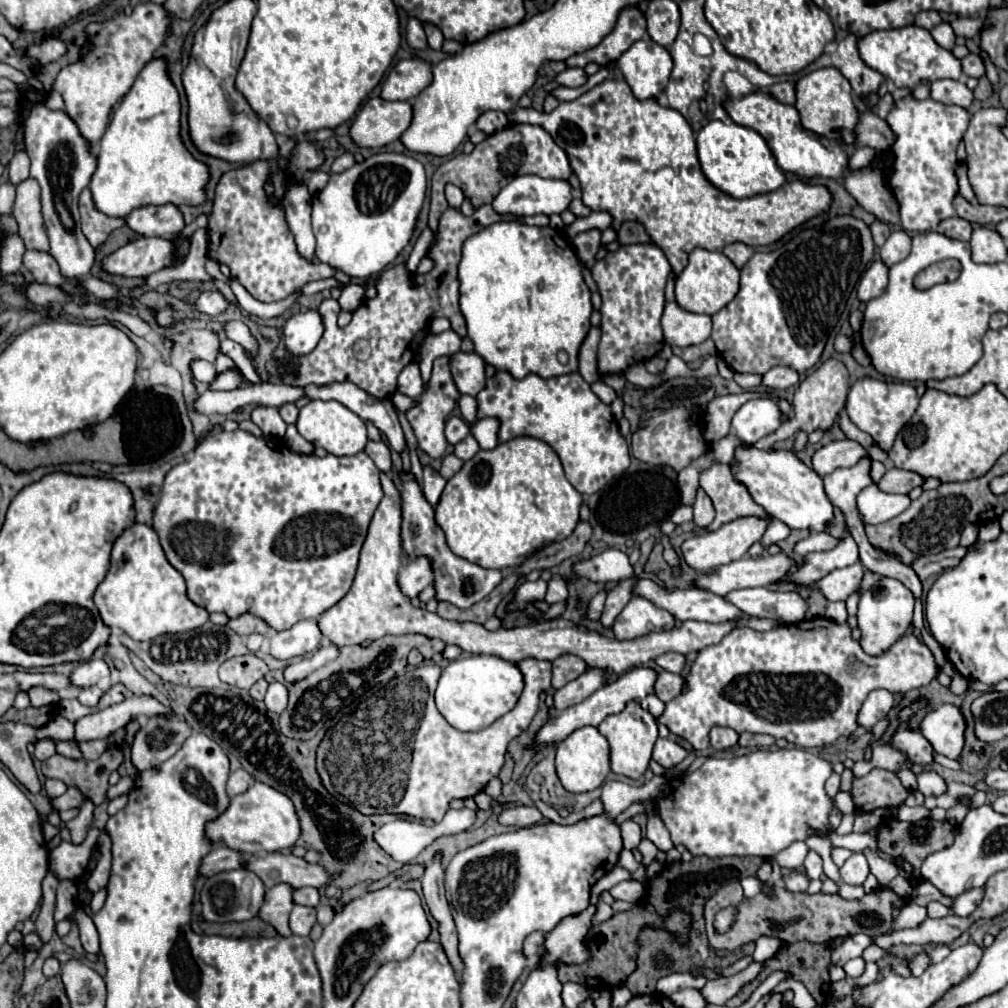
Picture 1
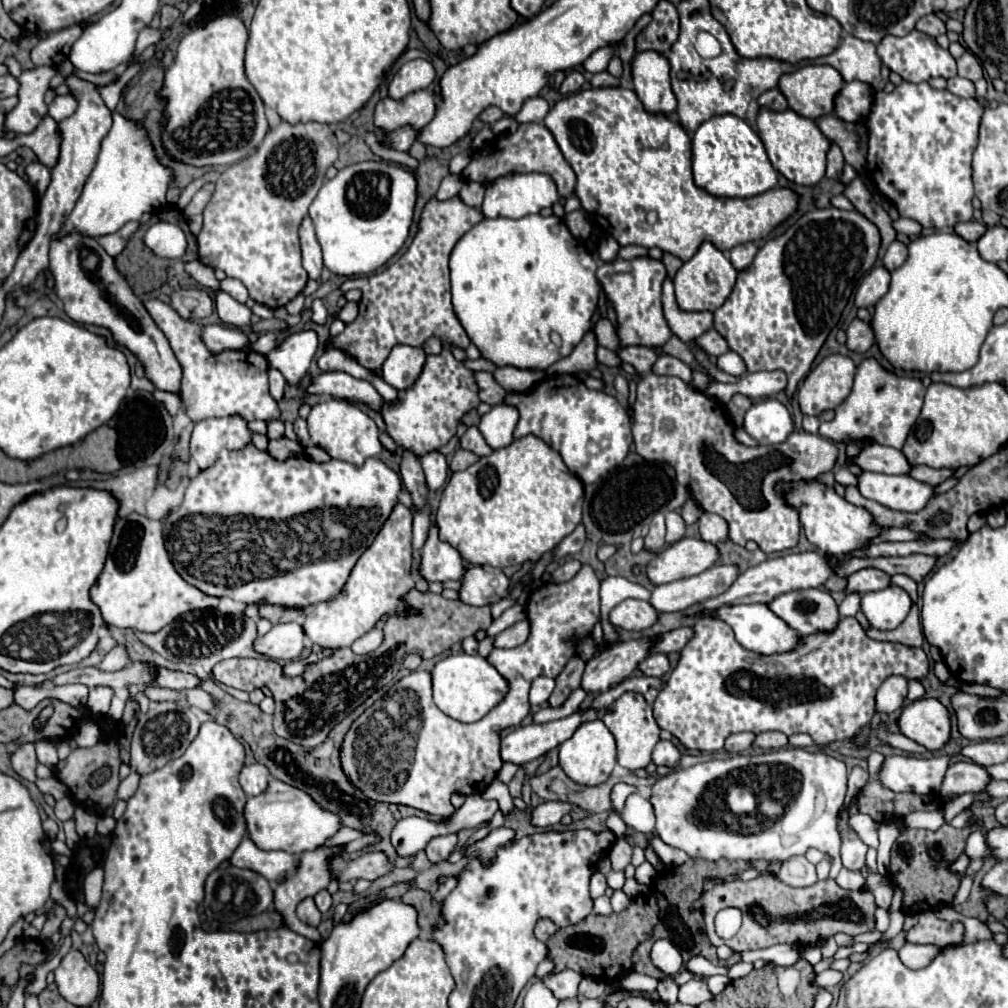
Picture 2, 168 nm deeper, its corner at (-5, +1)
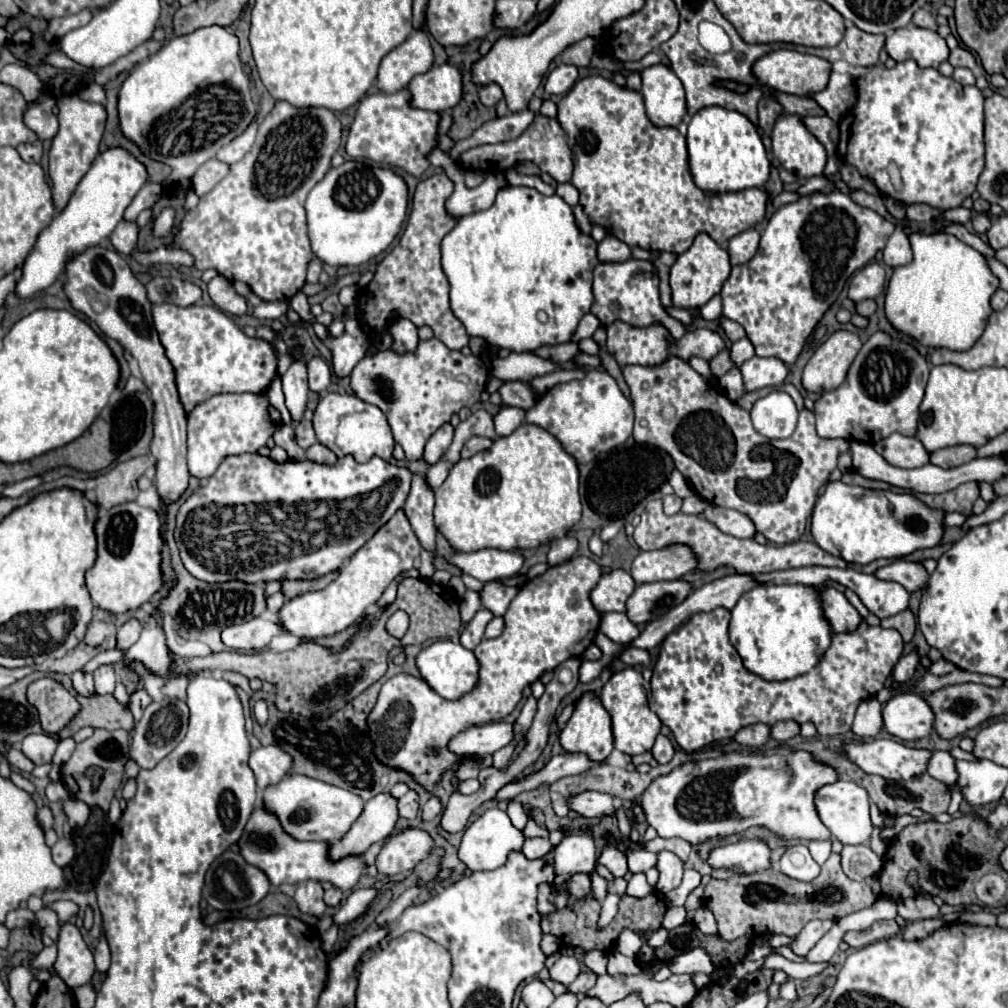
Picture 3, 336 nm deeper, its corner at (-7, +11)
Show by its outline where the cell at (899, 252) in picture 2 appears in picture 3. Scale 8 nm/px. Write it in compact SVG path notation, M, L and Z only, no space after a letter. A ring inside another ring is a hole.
M896 224L895 232L891 234L891 238L887 240L887 246L883 250L883 262L891 268L897 266L905 266L913 260L913 252L909 246L909 238L903 232L901 224Z

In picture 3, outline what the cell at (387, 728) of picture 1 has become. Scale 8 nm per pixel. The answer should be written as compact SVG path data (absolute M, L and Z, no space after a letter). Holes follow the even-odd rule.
M575 556L529 580L513 598L505 614L503 634L493 640L481 640L475 646L473 654L479 662L481 680L459 700L441 698L431 692L427 682L409 674L397 674L387 680L367 718L379 760L411 772L427 790L431 790L435 782L441 780L441 774L457 764L451 752L443 752L443 744L447 744L455 732L505 718L521 700L525 686L539 680L541 674L551 672L563 660L581 656L593 644L601 614L591 608L587 592L591 592L599 576L601 566L595 560Z

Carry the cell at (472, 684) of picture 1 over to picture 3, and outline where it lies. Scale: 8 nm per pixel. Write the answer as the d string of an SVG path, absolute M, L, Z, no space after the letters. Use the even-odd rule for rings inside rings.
M437 640L429 646L425 646L417 658L415 664L419 668L421 678L443 698L447 700L457 700L459 696L471 692L471 688L475 686L477 680L477 672L479 672L479 662L475 660L475 654L467 648L463 648L461 644L455 644L451 640Z

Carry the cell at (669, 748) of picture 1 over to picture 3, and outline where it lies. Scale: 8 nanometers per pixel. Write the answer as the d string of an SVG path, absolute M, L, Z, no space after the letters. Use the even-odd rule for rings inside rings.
M659 734L657 736L657 740L655 740L655 744L653 744L653 748L651 748L651 754L653 754L653 758L659 762L659 764L667 764L671 758L673 758L673 744L669 742L669 738L667 736L663 736L663 734Z

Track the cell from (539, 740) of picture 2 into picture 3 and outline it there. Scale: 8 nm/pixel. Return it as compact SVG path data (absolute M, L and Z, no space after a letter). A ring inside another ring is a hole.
M491 722L483 726L471 726L455 734L447 748L457 758L479 758L483 754L493 754L507 746L513 738L513 726L507 722Z

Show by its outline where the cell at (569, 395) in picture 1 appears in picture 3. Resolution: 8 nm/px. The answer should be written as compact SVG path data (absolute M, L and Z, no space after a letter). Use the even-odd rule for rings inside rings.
M589 370L585 378L557 384L527 410L525 420L551 432L577 462L595 460L602 452L624 445L633 430L633 404L623 396L617 382L605 370Z

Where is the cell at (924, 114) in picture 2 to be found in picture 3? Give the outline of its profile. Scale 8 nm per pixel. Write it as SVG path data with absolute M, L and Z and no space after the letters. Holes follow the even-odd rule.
M905 60L905 62L897 62L895 68L885 68L883 64L875 64L867 74L861 74L859 78L855 78L855 86L857 86L857 100L851 108L851 112L839 122L839 144L837 144L837 154L841 160L845 160L847 164L855 166L863 178L875 182L875 186L879 188L879 192L883 196L889 196L905 206L909 204L917 204L917 202L923 202L923 204L929 204L933 208L939 208L939 210L949 210L949 208L957 208L961 206L961 202L971 196L975 192L975 184L977 184L977 178L985 166L985 158L983 158L983 152L985 152L985 144L983 144L983 94L977 86L963 86L959 82L955 82L953 78L947 78L943 76L941 72L937 72L935 68L919 68L915 60ZM889 162L893 162L899 172L901 172L901 178L903 178L903 190L895 190L891 180L889 180L889 172L887 172L887 166Z

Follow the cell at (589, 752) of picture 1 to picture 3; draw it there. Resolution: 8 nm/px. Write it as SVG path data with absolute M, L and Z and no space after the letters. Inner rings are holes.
M585 692L575 700L573 714L559 740L567 752L587 752L595 760L605 760L611 754L611 716L595 692Z

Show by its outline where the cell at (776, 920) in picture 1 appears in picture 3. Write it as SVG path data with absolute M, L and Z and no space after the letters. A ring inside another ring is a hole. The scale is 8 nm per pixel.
M831 854L823 864L821 874L813 882L793 880L779 870L771 868L767 872L755 872L749 876L731 876L727 880L709 880L705 886L703 904L713 912L723 940L735 938L757 938L765 932L777 932L785 936L797 936L803 926L813 918L839 920L855 910L871 906L881 896L879 878L869 876L855 882L841 870L841 856Z

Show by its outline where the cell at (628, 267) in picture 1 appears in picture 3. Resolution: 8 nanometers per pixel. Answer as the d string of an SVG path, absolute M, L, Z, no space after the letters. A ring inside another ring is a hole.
M629 258L625 262L605 262L605 264L597 264L593 274L595 274L595 280L593 280L595 302L591 306L591 314L597 316L601 326L609 326L617 320L627 322L627 324L647 326L647 324L651 324L651 320L659 320L659 316L663 316L663 324L667 324L667 330L675 338L683 336L683 332L687 330L683 326L683 322L671 318L665 312L665 308L661 306L659 276L657 276L653 262L635 260L635 258Z

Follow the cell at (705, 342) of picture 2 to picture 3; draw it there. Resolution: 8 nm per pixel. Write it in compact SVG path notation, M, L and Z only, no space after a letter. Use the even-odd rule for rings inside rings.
M721 318L721 326L723 326L723 330L731 342L745 338L745 328L739 322L729 320L729 318Z

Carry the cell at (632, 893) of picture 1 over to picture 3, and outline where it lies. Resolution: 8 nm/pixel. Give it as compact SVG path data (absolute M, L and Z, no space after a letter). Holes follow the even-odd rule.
M605 848L597 862L603 864L603 866L607 866L613 876L625 876L627 874L627 858L617 848Z

